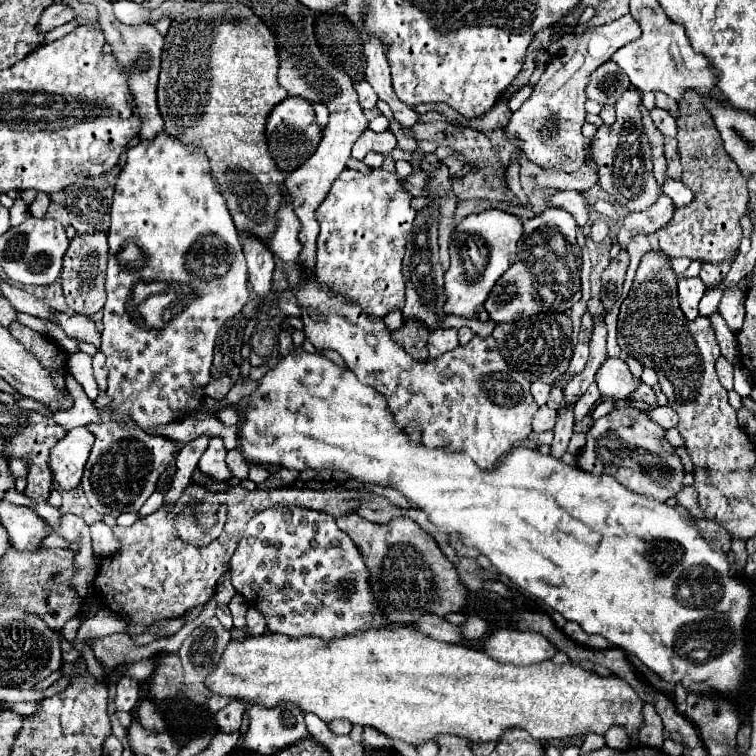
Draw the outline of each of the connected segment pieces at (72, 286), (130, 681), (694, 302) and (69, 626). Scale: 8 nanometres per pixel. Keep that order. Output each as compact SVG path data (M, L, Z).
M93 232L93 234L77 234L69 250L63 258L63 272L61 272L61 284L67 298L67 304L77 312L91 316L105 304L105 268L107 268L107 256L109 256L109 244L105 232Z
M123 676L117 684L117 696L115 696L117 712L121 712L121 710L131 712L141 698L139 694L141 694L141 684L131 676Z
M681 278L679 280L679 304L687 320L695 320L699 316L697 306L705 292L707 292L707 286L703 284L701 278Z
M73 618L73 620L69 620L69 622L61 628L61 632L63 632L63 636L65 636L69 642L75 642L79 626L81 626L81 618Z

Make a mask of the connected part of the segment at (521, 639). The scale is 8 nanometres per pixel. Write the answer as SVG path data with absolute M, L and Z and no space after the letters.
M499 628L493 634L489 634L483 642L483 648L495 660L517 666L551 660L557 654L557 648L543 634L505 628Z

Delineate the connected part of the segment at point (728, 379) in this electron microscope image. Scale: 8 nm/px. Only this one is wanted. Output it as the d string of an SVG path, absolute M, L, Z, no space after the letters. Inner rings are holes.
M725 358L717 360L717 376L725 390L733 390L733 366Z

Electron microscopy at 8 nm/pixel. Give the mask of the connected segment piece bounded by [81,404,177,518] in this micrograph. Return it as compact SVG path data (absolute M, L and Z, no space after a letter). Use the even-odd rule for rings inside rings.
M109 404L99 408L99 424L87 424L87 430L95 436L95 444L85 464L81 488L91 508L113 518L123 512L137 512L153 494L153 484L159 474L173 460L177 452L175 442L163 436L149 436L141 428L133 428L133 424L117 424L117 420L109 416Z

